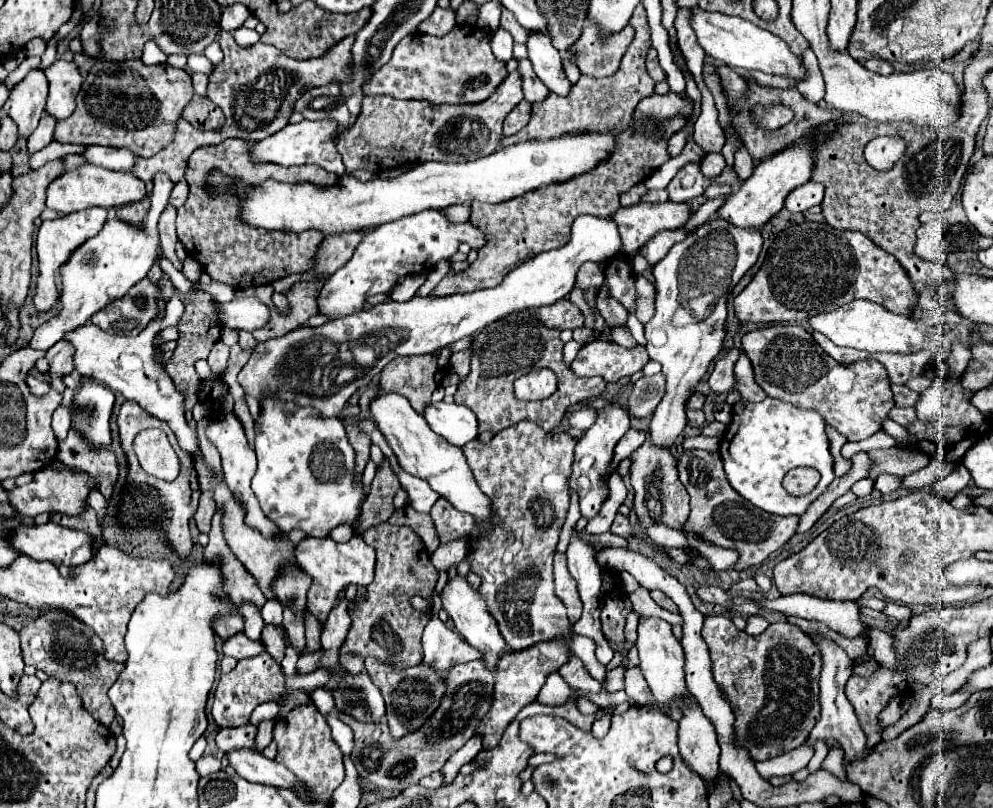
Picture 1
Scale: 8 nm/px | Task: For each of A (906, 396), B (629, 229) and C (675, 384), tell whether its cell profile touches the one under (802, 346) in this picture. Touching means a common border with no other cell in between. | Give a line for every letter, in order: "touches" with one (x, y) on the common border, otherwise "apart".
A: touches (893, 394)
B: apart
C: apart

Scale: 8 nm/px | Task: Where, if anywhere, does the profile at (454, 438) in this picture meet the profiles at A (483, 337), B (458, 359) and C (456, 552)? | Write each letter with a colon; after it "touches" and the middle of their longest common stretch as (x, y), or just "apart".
A: touches (472, 411)
B: apart
C: apart

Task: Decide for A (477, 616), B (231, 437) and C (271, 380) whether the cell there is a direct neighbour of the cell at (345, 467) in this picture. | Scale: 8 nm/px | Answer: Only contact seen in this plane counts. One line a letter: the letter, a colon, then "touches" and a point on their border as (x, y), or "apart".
A: apart
B: touches (256, 496)
C: touches (299, 405)

